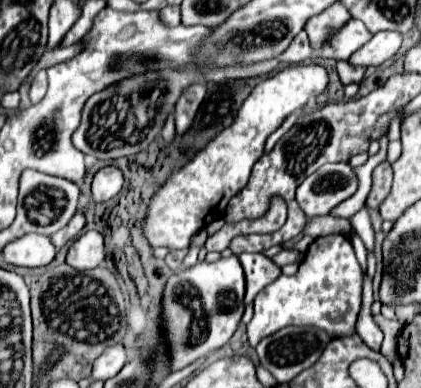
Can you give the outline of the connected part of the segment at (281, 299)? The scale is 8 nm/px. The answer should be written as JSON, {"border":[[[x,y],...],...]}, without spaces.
{"border":[[[341,233],[317,237],[309,245],[305,259],[299,265],[299,271],[293,277],[281,275],[255,297],[255,315],[253,315],[251,323],[247,325],[249,343],[257,345],[261,341],[261,337],[271,335],[273,331],[279,331],[285,325],[311,325],[321,331],[327,331],[331,337],[351,337],[355,333],[355,321],[357,321],[362,304],[362,283],[362,270],[349,237],[341,235]]]}

